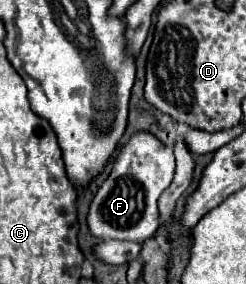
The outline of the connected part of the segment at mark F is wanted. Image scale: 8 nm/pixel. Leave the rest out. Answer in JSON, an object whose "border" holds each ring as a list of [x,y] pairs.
{"border":[[[135,131],[131,139],[117,149],[109,177],[95,193],[87,227],[93,237],[121,239],[121,241],[145,241],[159,227],[157,201],[161,193],[171,185],[175,175],[173,147],[163,145],[151,131]]]}

